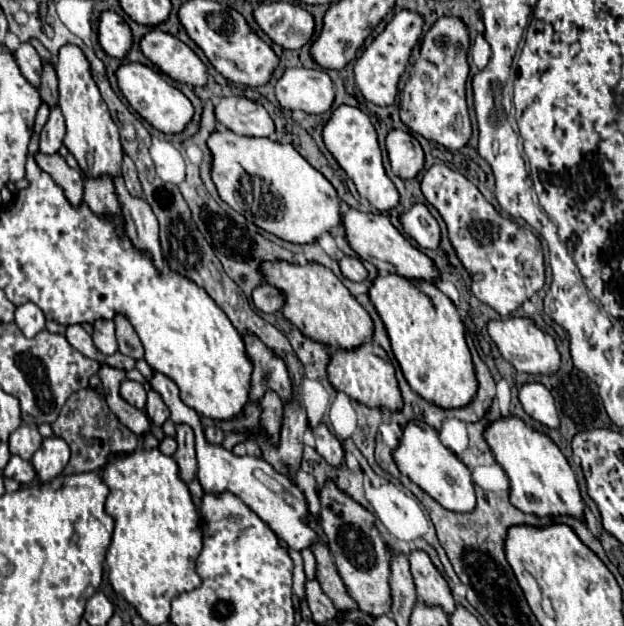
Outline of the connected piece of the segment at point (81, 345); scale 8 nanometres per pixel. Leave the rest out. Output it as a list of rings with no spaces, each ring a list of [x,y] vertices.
[[[71,324],[71,326],[67,326],[65,336],[67,336],[69,344],[71,344],[73,348],[77,348],[81,354],[85,354],[87,358],[93,358],[93,360],[97,360],[97,362],[107,358],[107,356],[103,356],[103,354],[95,348],[92,337],[81,328],[79,324]]]

